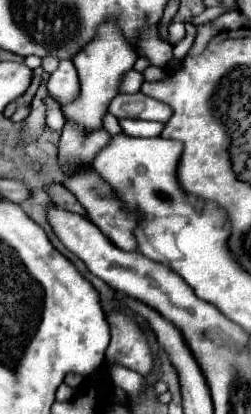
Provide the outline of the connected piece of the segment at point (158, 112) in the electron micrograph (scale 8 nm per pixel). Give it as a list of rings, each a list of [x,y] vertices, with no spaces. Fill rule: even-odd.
[[[118,94],[112,102],[108,112],[112,116],[120,118],[140,118],[140,120],[156,120],[156,122],[168,122],[172,116],[172,110],[168,104],[148,98],[146,94]]]

